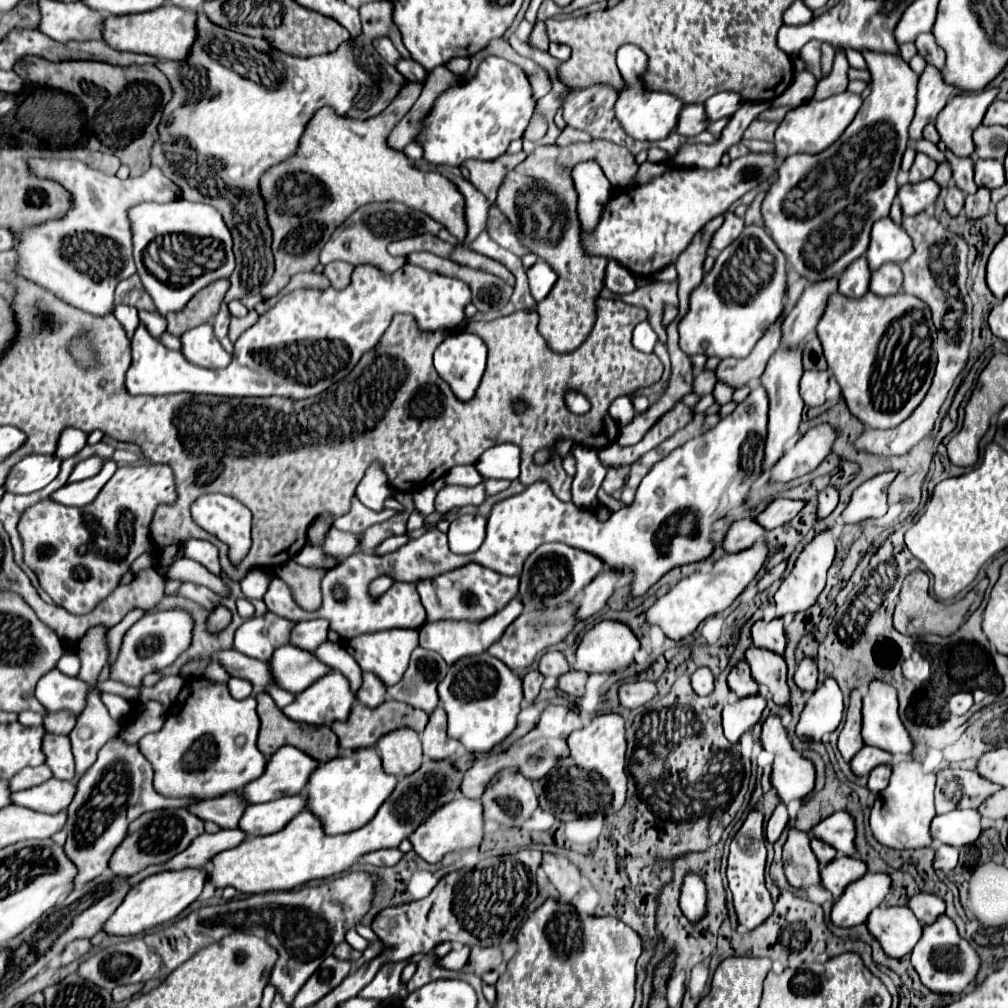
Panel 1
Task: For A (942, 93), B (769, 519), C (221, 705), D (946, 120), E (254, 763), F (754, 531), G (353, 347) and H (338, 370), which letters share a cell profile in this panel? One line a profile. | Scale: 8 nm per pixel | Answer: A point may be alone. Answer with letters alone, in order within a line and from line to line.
A
B
C E
D
F
G H

